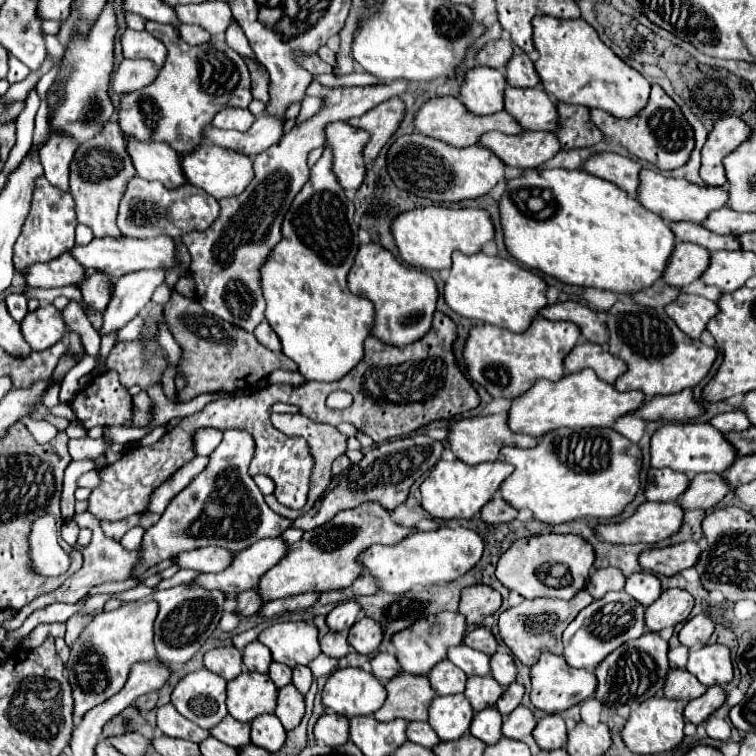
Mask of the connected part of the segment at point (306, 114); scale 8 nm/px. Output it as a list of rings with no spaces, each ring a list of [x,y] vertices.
[[[307,95],[305,101],[301,103],[301,113],[299,113],[299,117],[295,119],[295,125],[299,125],[301,121],[307,121],[309,117],[317,115],[319,109],[323,109],[323,107],[321,107],[321,97],[309,97],[309,95]]]

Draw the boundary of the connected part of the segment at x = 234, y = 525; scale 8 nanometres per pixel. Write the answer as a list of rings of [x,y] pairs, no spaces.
[[[229,429],[223,433],[223,441],[209,455],[209,465],[181,493],[171,499],[159,523],[145,531],[139,545],[139,561],[133,567],[133,577],[143,575],[147,569],[181,551],[215,545],[237,553],[261,539],[279,537],[287,527],[291,527],[289,519],[269,509],[263,493],[247,473],[251,457],[253,437],[247,431]]]

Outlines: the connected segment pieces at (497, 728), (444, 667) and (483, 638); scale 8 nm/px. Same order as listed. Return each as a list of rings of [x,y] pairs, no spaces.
[[[487,707],[473,715],[469,733],[485,741],[487,745],[495,745],[503,737],[501,727],[503,727],[503,715],[495,707]]]
[[[449,659],[437,663],[427,677],[431,681],[431,687],[437,691],[437,695],[453,695],[465,691],[467,677]]]
[[[481,625],[481,627],[475,627],[475,629],[471,629],[471,631],[467,633],[465,645],[473,647],[473,649],[489,655],[489,657],[497,651],[497,639],[495,639],[493,633],[491,633],[487,627],[483,627],[483,625]]]

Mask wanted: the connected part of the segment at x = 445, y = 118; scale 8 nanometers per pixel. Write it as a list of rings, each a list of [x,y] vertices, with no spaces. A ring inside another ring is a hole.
[[[451,95],[433,97],[433,99],[425,101],[421,105],[421,109],[417,111],[417,115],[413,119],[413,125],[415,125],[415,131],[419,131],[427,137],[433,137],[433,139],[441,139],[441,141],[445,141],[453,147],[469,147],[469,145],[477,143],[479,135],[483,135],[487,131],[501,131],[501,133],[509,133],[509,135],[515,135],[515,133],[523,131],[507,111],[499,111],[499,113],[493,113],[493,115],[479,117],[479,115],[469,113],[461,105],[461,101],[457,97],[451,97]]]

